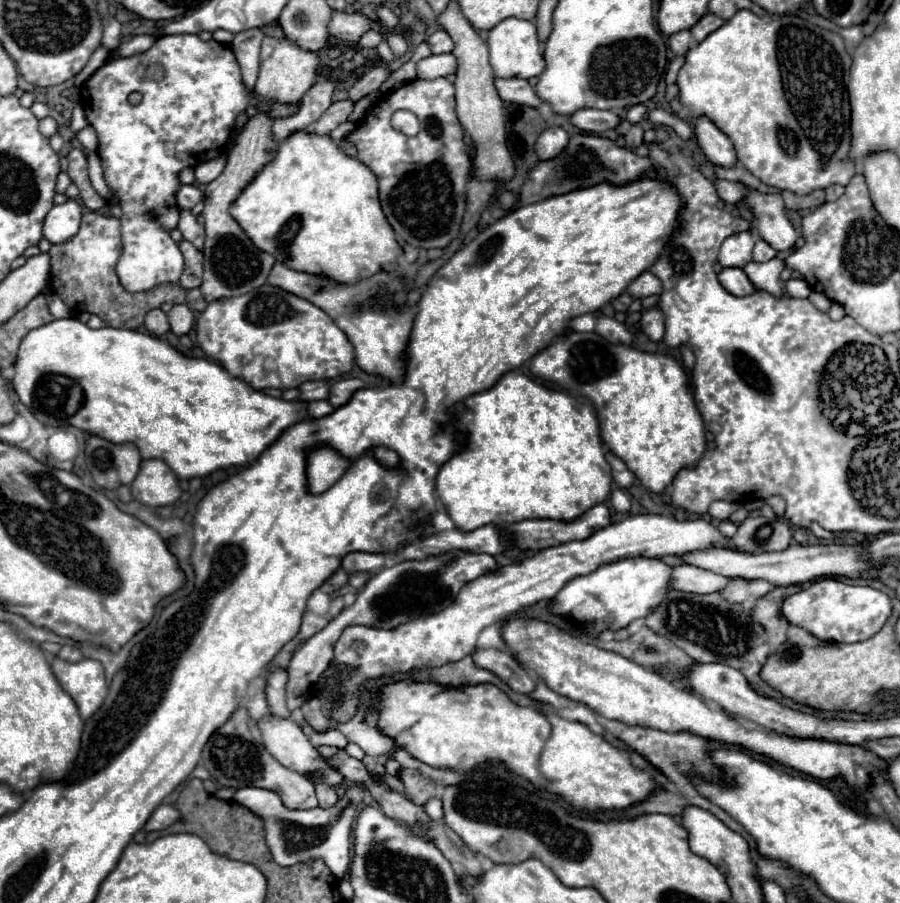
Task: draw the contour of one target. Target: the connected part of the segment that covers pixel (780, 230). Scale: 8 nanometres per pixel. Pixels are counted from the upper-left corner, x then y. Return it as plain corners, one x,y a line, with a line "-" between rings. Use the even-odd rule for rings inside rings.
747,188
747,196
743,200
757,219
757,234
769,246
773,246
779,252
795,244
797,232
785,216
785,204
779,192
763,194
755,188

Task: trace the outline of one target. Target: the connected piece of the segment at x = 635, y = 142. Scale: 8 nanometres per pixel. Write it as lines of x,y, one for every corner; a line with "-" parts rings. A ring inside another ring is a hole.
639,124
629,128
629,132
625,134
625,144
627,144
627,148
637,148
643,144
643,128

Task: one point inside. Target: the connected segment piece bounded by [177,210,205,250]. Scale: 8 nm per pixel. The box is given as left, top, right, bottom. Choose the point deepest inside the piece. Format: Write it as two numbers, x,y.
191,229

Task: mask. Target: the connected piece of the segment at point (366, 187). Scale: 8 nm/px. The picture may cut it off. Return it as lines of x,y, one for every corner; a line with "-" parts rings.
295,132
289,140
279,142
275,158
233,202
231,216
239,222
251,242
259,250
271,254
279,264
297,272
325,276
339,284
357,284
381,270
395,272
397,258
403,254
403,248
381,210
377,178
363,162
343,154
331,136

